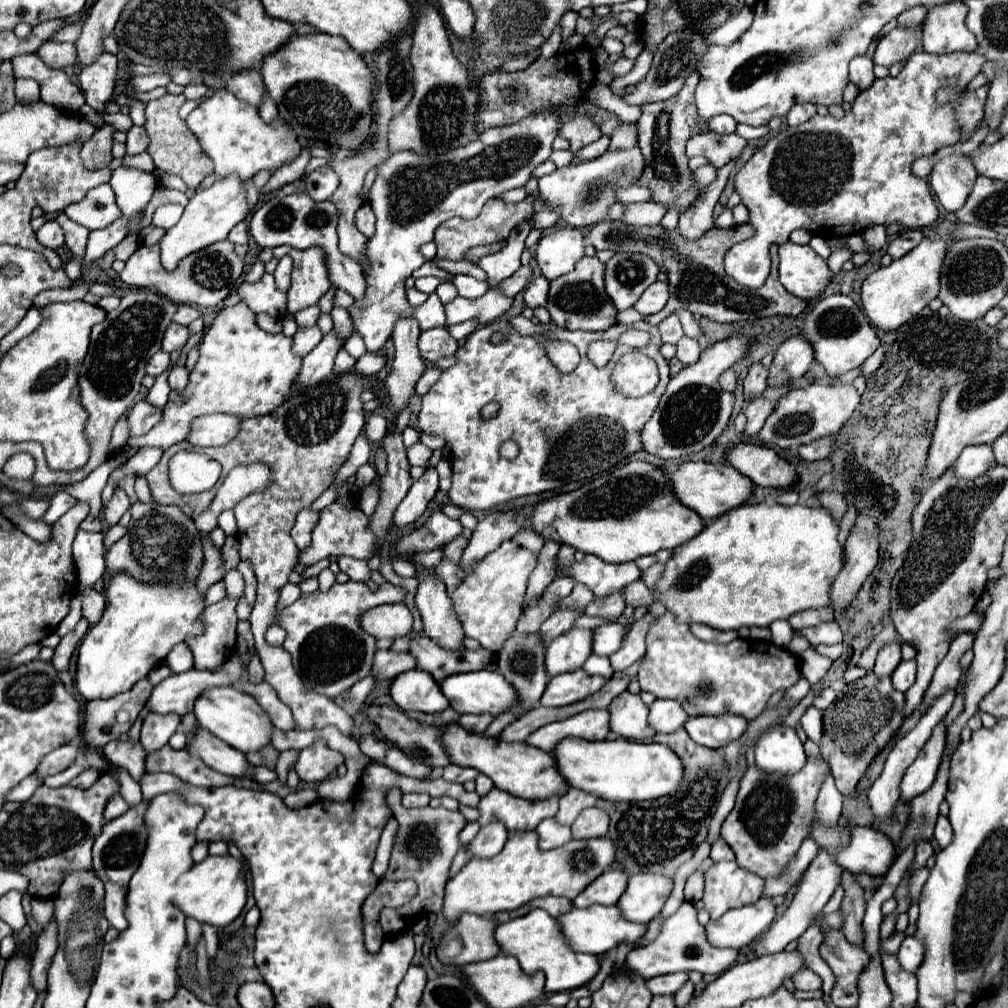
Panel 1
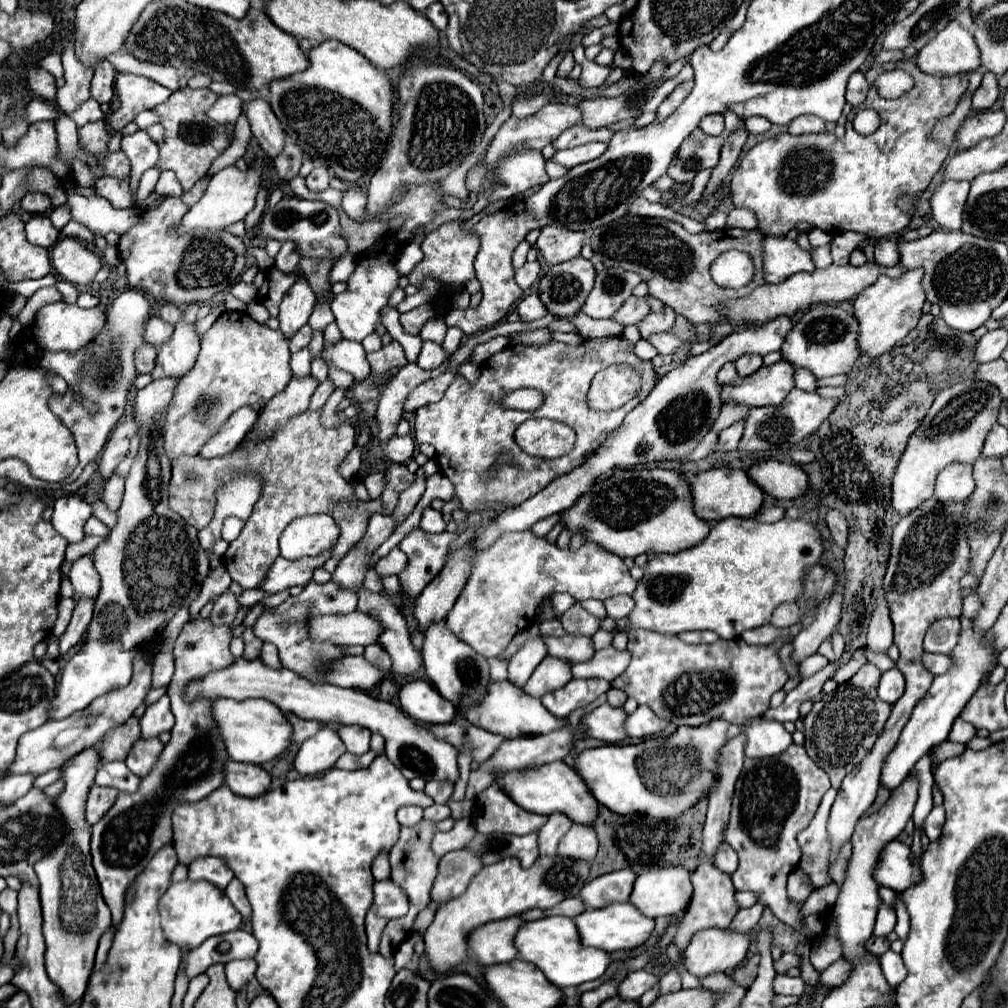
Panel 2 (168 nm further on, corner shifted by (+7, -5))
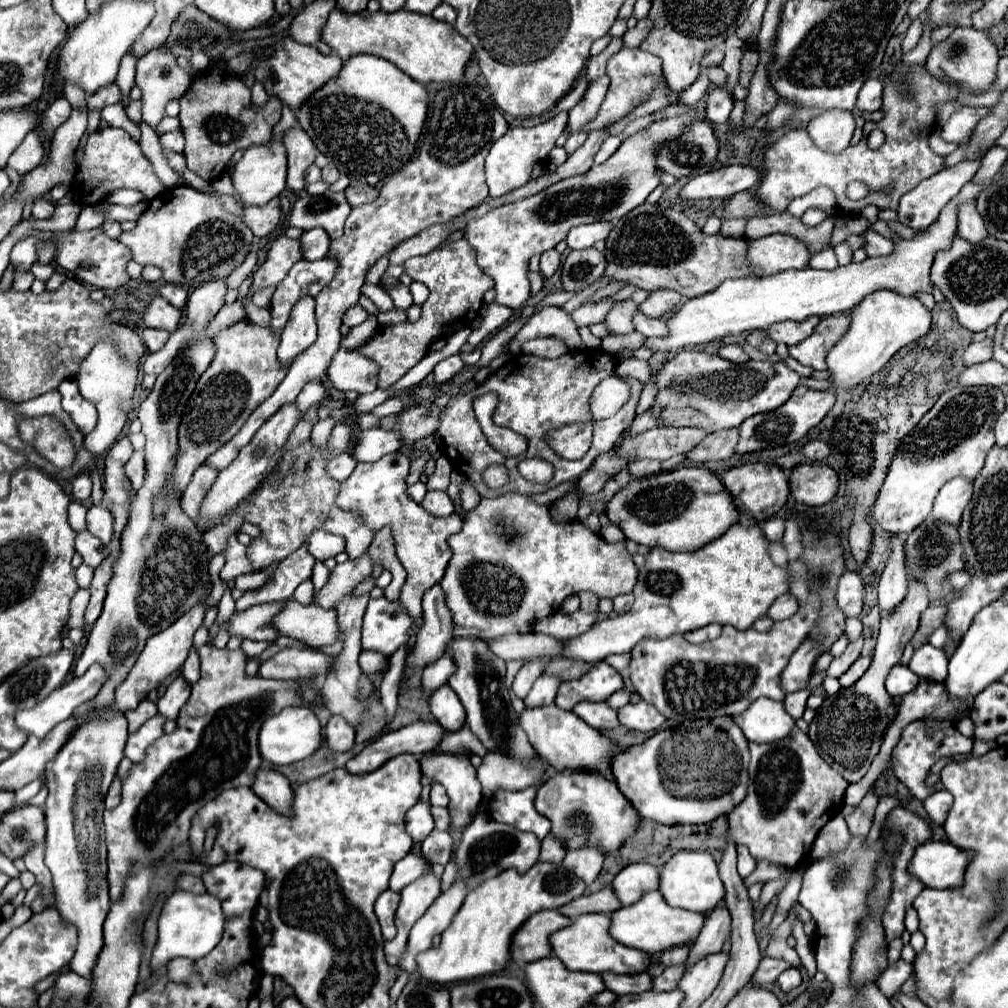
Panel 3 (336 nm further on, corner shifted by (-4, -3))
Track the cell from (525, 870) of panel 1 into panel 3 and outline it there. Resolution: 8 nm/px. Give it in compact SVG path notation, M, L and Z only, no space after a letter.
M537 862L525 874L503 870L467 894L451 926L441 934L441 944L417 956L417 972L421 978L437 984L473 980L501 972L511 960L513 934L529 916L541 910L561 908L583 894L585 884L559 864Z

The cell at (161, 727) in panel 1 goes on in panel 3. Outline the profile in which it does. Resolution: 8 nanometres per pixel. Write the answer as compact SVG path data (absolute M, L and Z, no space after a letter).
M177 674L177 678L167 686L163 698L157 702L159 712L165 714L169 720L175 720L179 716L181 706L189 700L191 684L183 678L183 674Z

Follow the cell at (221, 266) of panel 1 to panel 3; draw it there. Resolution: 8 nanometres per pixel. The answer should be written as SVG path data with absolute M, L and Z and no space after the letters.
M177 186L153 198L137 226L131 232L121 232L119 242L131 248L133 260L141 266L159 266L165 282L199 286L229 276L249 254L253 232L239 216L225 212L217 196L203 194L191 186Z

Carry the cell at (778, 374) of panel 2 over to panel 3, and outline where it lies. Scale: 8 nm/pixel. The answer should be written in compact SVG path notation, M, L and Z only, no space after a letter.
M681 350L657 370L657 396L651 410L655 412L659 404L659 422L667 428L697 426L707 432L737 428L749 416L779 408L789 400L799 380L801 376L789 370L783 362L749 360L745 364L735 364L705 350Z

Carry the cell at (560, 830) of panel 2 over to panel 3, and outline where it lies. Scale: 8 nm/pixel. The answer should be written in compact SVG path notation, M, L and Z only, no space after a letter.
M547 836L547 838L541 842L541 856L539 856L539 860L541 860L541 862L561 864L563 858L565 858L565 846L563 846L563 842L559 842L559 840L553 838L553 836Z

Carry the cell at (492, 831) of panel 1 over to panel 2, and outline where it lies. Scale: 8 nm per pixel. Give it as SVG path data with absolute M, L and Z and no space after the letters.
M454 850L442 856L438 866L438 878L432 888L432 900L444 904L446 900L462 894L470 878L482 868L482 860L472 856L470 850Z

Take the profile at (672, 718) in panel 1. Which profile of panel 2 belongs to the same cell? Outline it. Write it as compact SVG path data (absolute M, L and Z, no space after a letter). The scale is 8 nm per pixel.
M638 706L636 712L632 712L626 720L626 732L628 736L636 736L636 738L654 738L660 736L660 732L664 730L664 722L662 718L654 716L654 712L648 706Z

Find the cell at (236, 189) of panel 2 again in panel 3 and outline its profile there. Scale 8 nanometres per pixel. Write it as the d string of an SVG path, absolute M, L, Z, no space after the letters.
M283 106L283 116L281 120L273 126L271 132L271 142L267 144L257 144L257 146L249 146L243 154L243 158L235 164L233 170L233 186L237 190L237 194L241 196L241 206L265 206L271 198L279 196L285 188L285 178L287 178L287 156L285 156L285 144L283 144L283 136L285 130L297 128L297 116L289 106Z

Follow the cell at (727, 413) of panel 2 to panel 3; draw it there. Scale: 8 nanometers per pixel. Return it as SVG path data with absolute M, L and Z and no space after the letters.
M651 428L633 438L625 438L619 458L635 460L667 460L675 454L687 454L707 436L701 428Z

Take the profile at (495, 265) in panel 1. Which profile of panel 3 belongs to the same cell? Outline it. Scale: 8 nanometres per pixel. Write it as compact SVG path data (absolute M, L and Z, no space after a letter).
M483 304L481 308L481 326L471 332L467 344L469 346L479 346L487 336L491 336L495 330L499 330L503 324L507 324L509 316L513 314L511 308L501 306L501 304Z

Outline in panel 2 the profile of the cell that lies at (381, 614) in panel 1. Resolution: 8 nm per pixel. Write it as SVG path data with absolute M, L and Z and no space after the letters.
M364 612L336 614L336 616L316 616L310 620L310 636L320 642L344 644L344 646L368 646L376 644L382 634L382 622Z

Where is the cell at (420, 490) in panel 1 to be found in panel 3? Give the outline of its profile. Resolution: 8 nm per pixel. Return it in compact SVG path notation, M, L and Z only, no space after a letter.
M369 554L361 556L359 560L347 560L343 564L337 564L331 570L329 582L317 592L313 604L323 608L335 608L345 594L353 592L353 588L371 574L371 570L373 566Z

